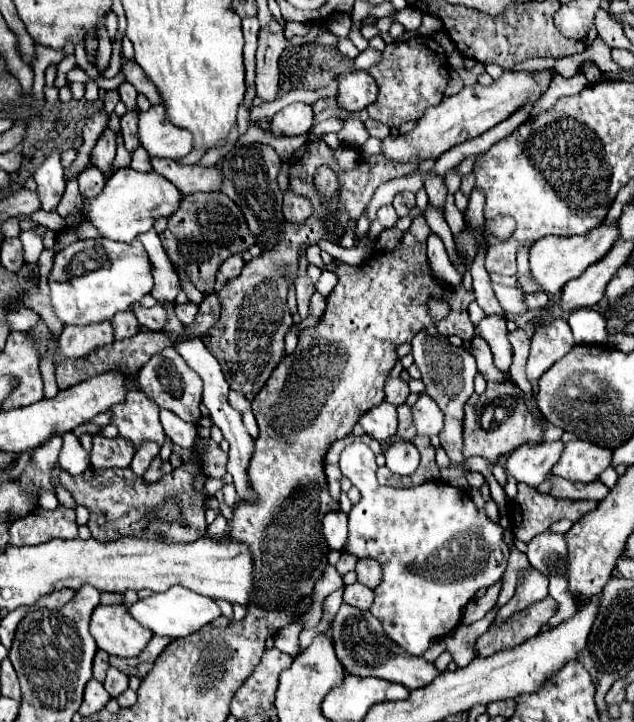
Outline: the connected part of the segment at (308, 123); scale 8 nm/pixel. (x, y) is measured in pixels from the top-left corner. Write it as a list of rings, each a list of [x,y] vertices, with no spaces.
[[[292,103],[278,111],[272,119],[274,135],[306,135],[312,127],[314,113],[306,103]]]

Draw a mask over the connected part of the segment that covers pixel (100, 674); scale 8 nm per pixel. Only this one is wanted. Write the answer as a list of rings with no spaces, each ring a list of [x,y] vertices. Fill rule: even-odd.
[[[98,651],[96,657],[94,657],[94,679],[104,681],[108,667],[110,667],[110,663],[108,663],[108,653],[106,653],[106,651]]]

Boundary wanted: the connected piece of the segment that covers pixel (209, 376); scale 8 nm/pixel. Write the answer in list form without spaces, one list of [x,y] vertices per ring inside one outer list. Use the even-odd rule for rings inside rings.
[[[164,301],[162,307],[166,309],[166,325],[164,325],[164,331],[172,333],[174,335],[174,349],[182,355],[182,359],[202,377],[204,381],[204,395],[202,395],[202,401],[204,405],[208,407],[210,411],[210,417],[214,421],[214,425],[224,433],[224,439],[230,443],[230,451],[228,451],[228,473],[234,477],[234,487],[236,487],[236,493],[240,499],[254,499],[254,493],[248,485],[248,475],[246,475],[246,469],[248,469],[248,463],[250,463],[250,457],[252,457],[252,451],[254,451],[254,439],[248,435],[246,427],[242,425],[242,415],[230,407],[228,403],[228,381],[224,379],[222,375],[222,369],[218,365],[218,361],[208,353],[206,345],[202,343],[200,337],[188,337],[186,335],[186,327],[180,323],[180,319],[176,317],[176,307],[172,301]]]

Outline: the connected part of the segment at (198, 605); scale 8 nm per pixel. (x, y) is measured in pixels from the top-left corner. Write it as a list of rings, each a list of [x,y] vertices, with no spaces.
[[[176,585],[176,587],[172,587],[172,589],[168,589],[166,593],[160,593],[160,595],[154,593],[146,599],[138,599],[136,603],[128,605],[128,611],[138,623],[142,623],[154,635],[166,635],[166,637],[172,637],[172,639],[188,637],[188,635],[196,633],[200,627],[204,627],[206,623],[220,617],[220,609],[214,603],[214,599],[192,593],[190,589],[186,589],[182,585]]]

